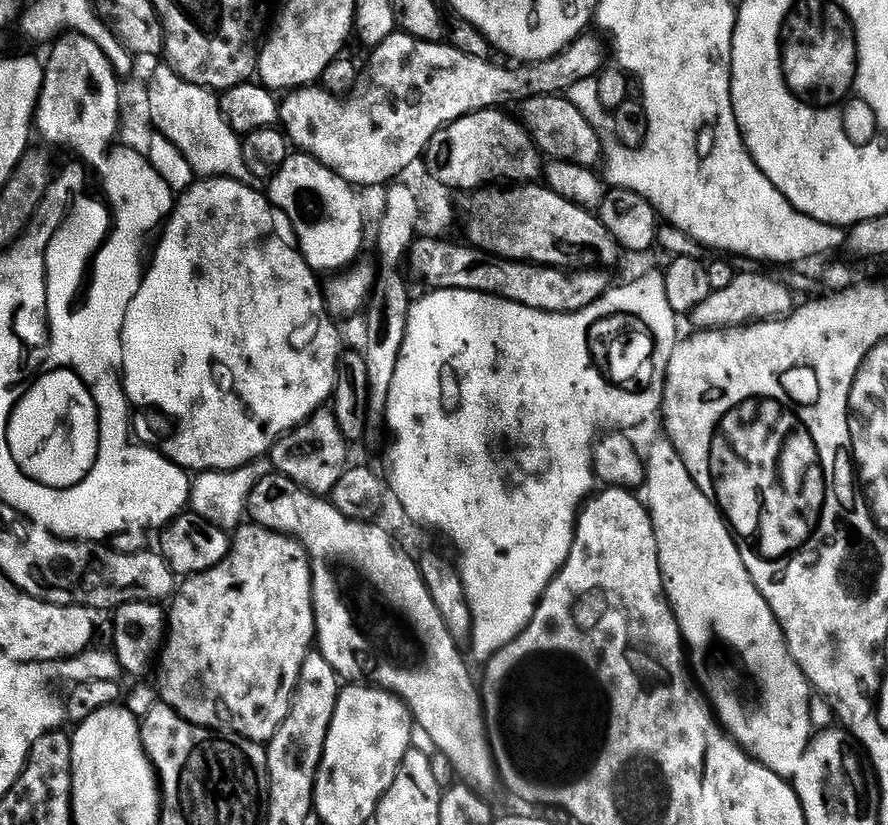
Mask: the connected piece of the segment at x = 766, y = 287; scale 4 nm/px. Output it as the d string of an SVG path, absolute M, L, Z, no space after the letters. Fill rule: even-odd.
M744 272L733 278L720 289L709 291L708 297L690 314L692 328L711 330L714 328L734 328L754 324L761 320L778 320L792 310L794 296L788 293L784 284L779 284L772 276L763 276L760 272Z

